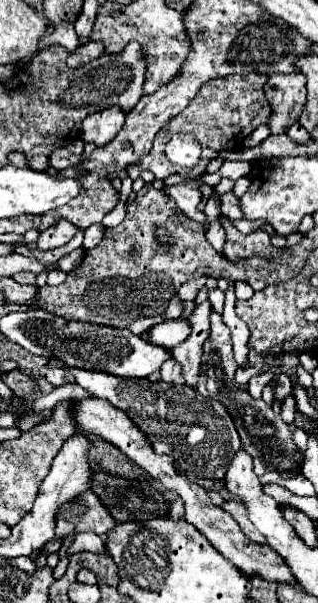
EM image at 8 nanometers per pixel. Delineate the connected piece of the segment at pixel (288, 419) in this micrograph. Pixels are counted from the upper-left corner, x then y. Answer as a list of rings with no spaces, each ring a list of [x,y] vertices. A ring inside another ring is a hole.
[[[291,393],[284,400],[282,405],[282,411],[281,411],[282,412],[281,417],[288,425],[291,425],[294,423],[294,417],[296,413],[295,408],[296,408],[296,401],[293,394]]]

